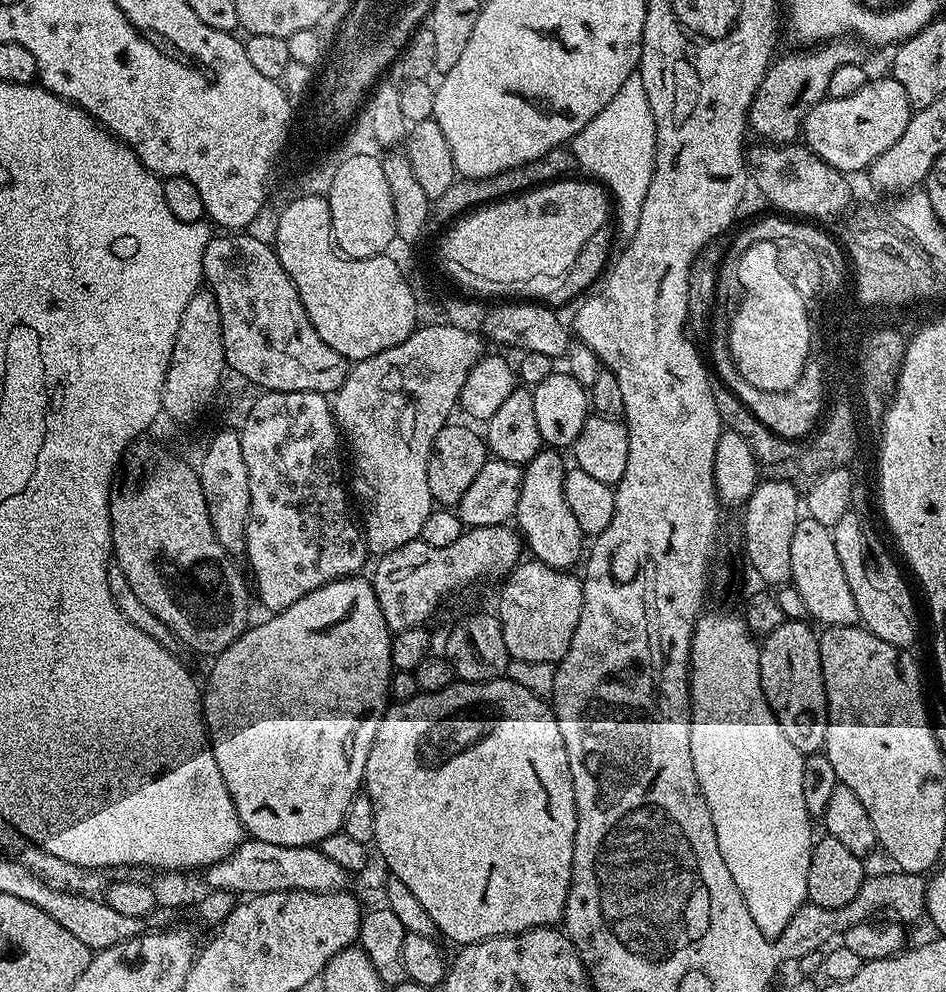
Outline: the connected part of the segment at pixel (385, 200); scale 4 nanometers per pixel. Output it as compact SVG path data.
M348 157L339 161L333 170L332 179L327 181L326 195L330 206L330 222L332 223L332 239L337 248L351 260L383 256L389 251L392 240L397 239L394 222L394 202L390 202L390 185L386 183L386 175L381 161L377 157Z

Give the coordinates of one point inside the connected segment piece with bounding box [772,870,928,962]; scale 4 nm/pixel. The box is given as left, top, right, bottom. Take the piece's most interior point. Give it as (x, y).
(811, 926)

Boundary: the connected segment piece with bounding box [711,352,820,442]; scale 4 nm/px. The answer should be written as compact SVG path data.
M720 352L720 356L711 359L711 363L720 381L746 406L746 410L750 410L750 414L754 414L754 418L758 418L758 422L762 422L762 426L766 426L774 434L793 442L800 442L800 439L804 435L807 437L817 425L816 409L820 405L820 371L816 366L811 366L807 372L804 372L804 379L800 380L789 395L765 395L758 392L756 386L750 386L750 382L746 382L742 374L738 374L732 356L724 356L724 352Z

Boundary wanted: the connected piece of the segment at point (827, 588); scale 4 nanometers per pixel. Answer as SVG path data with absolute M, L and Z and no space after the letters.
M807 518L797 522L794 539L790 542L790 570L791 587L802 594L808 615L813 621L821 620L821 625L834 628L851 628L860 624L858 605L854 603L854 594L850 594L846 574L842 574L842 562L838 562L838 553L834 550L832 529L822 526L822 522Z

